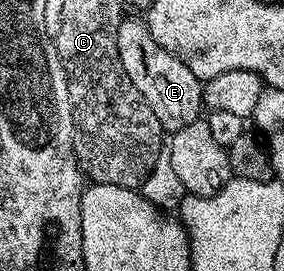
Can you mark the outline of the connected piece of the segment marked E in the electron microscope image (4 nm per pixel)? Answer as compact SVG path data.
M124 17L117 28L117 52L121 56L121 64L137 92L153 108L153 116L161 120L164 131L174 132L200 121L204 113L203 82L173 52L161 48L157 40L153 40L153 32L149 32L146 21L142 17Z

